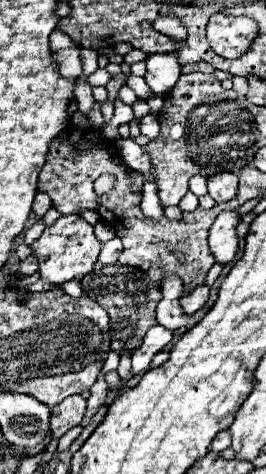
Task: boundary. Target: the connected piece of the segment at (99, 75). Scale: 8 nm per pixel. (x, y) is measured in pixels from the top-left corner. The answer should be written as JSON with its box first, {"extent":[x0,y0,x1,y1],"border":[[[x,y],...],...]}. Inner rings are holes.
{"extent":[88,68,112,87],"border":[[[98,68],[88,77],[88,83],[90,83],[92,87],[106,86],[106,83],[108,83],[110,79],[112,79],[112,77],[110,77],[110,73],[106,69]]]}

